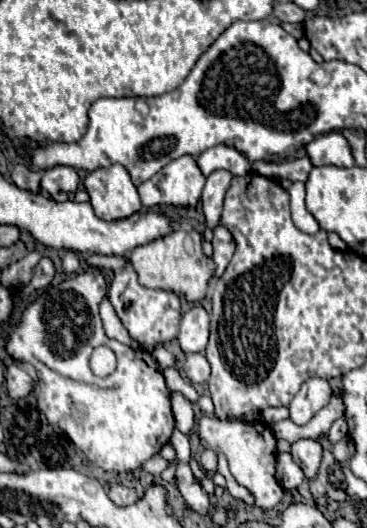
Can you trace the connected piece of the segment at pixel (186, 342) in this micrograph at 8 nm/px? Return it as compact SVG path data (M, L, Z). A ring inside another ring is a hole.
M202 304L192 306L182 316L178 342L186 354L204 353L208 344L208 322L210 322L210 316Z

